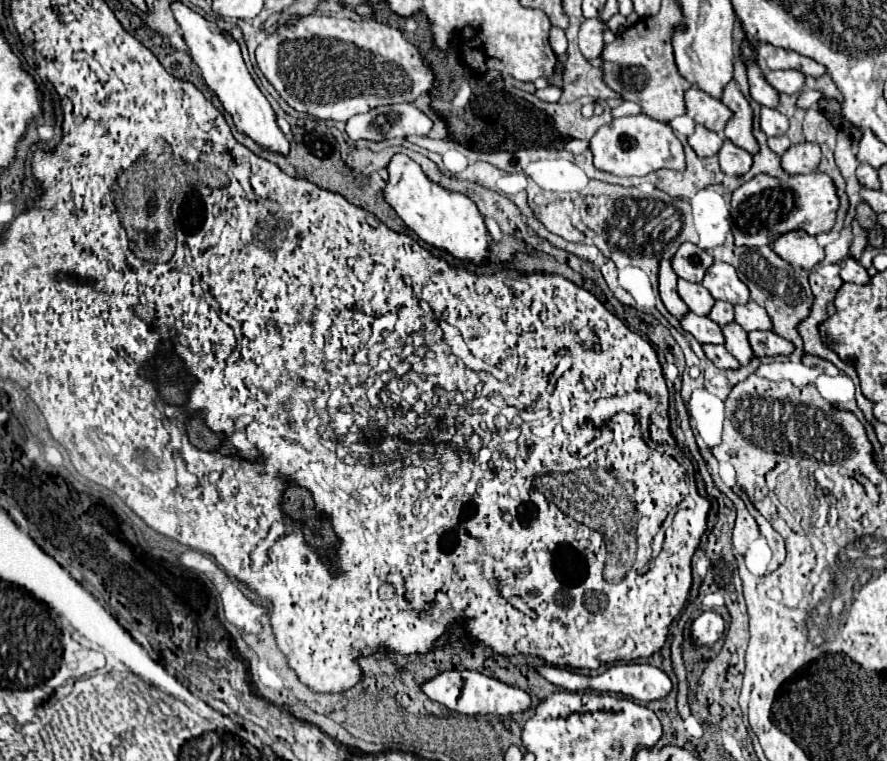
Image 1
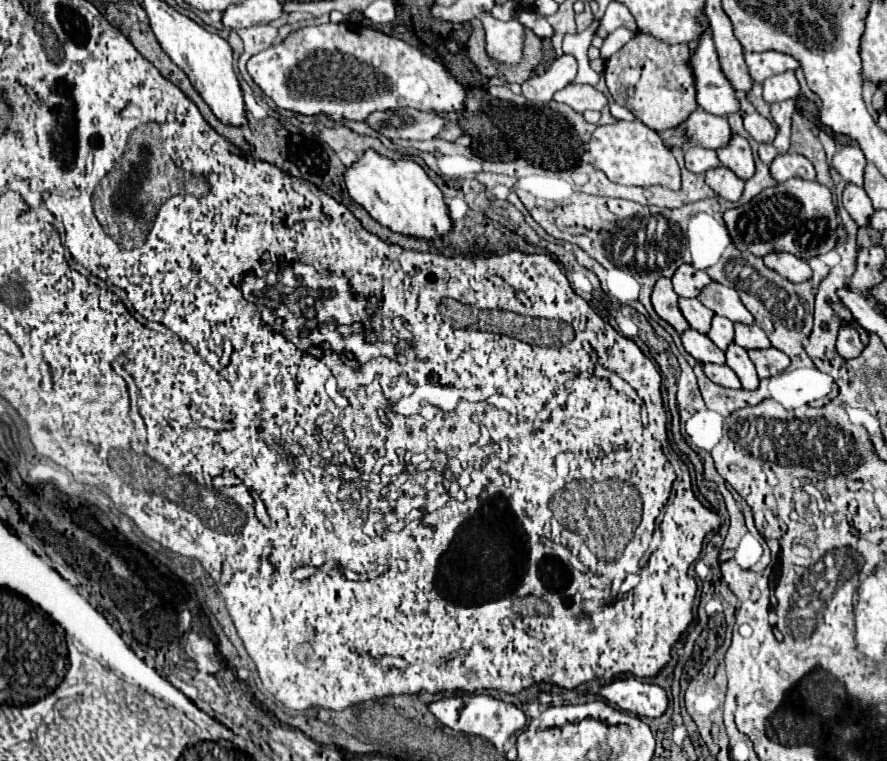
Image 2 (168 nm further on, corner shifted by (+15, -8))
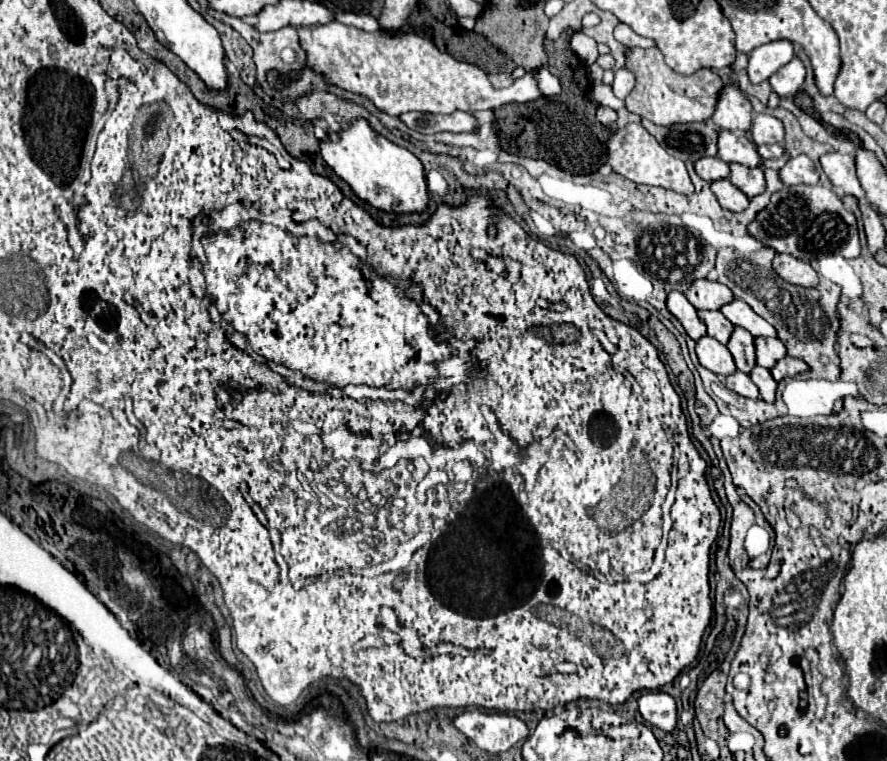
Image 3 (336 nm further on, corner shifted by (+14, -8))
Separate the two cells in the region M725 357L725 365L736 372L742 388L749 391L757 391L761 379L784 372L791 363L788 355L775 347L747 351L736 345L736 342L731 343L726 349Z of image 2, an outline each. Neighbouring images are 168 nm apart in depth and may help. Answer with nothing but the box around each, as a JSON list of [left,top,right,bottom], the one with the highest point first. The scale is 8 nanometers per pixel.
[[725,342,760,391],[747,346,791,379]]

